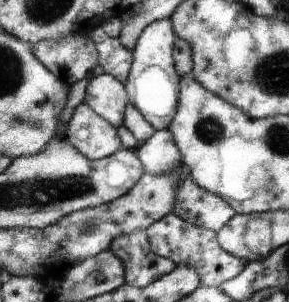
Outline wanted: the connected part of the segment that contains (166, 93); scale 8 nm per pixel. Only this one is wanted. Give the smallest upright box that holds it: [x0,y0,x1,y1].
[125,18,179,130]

